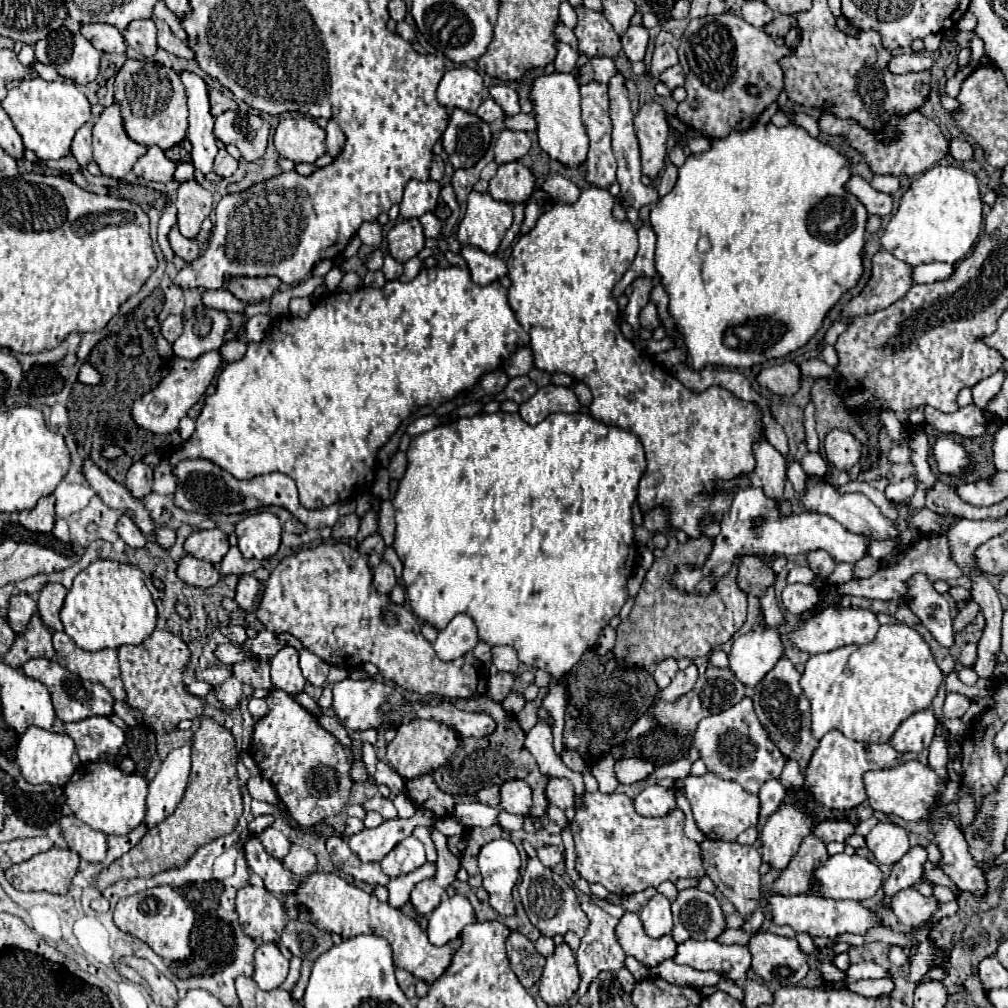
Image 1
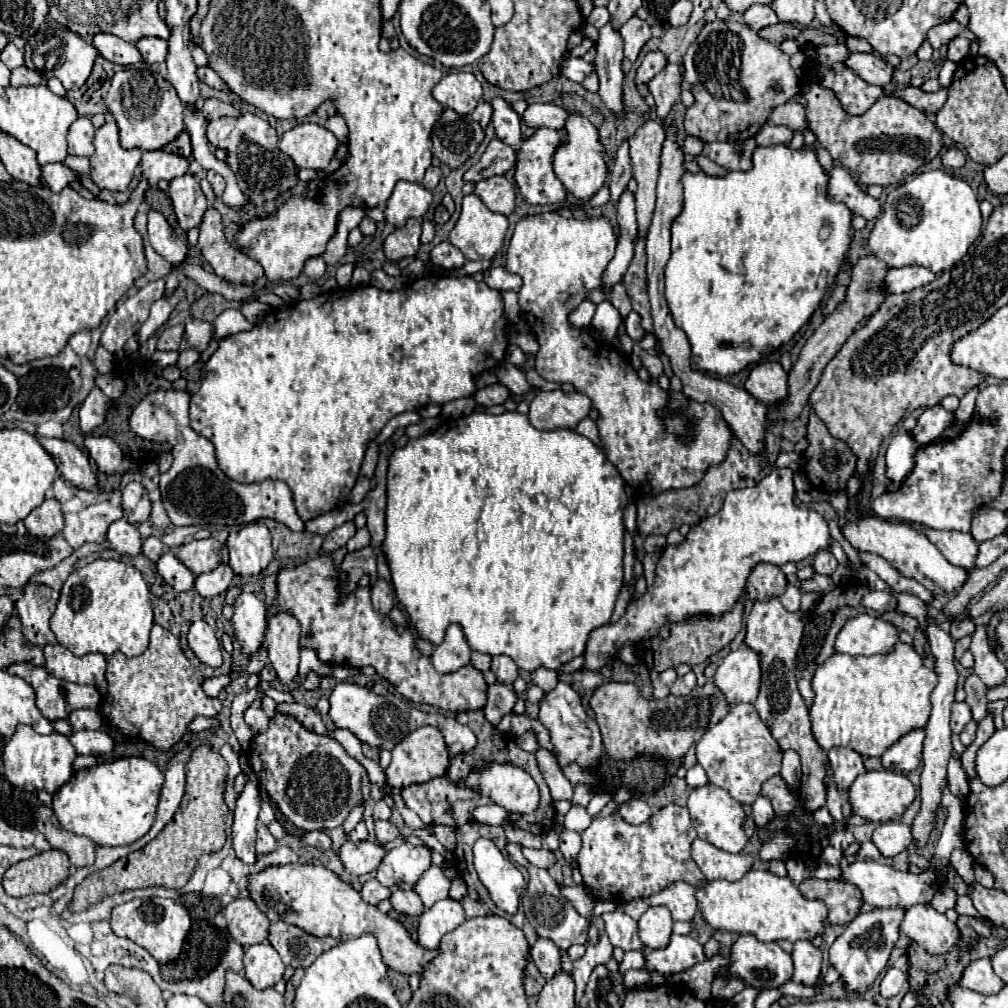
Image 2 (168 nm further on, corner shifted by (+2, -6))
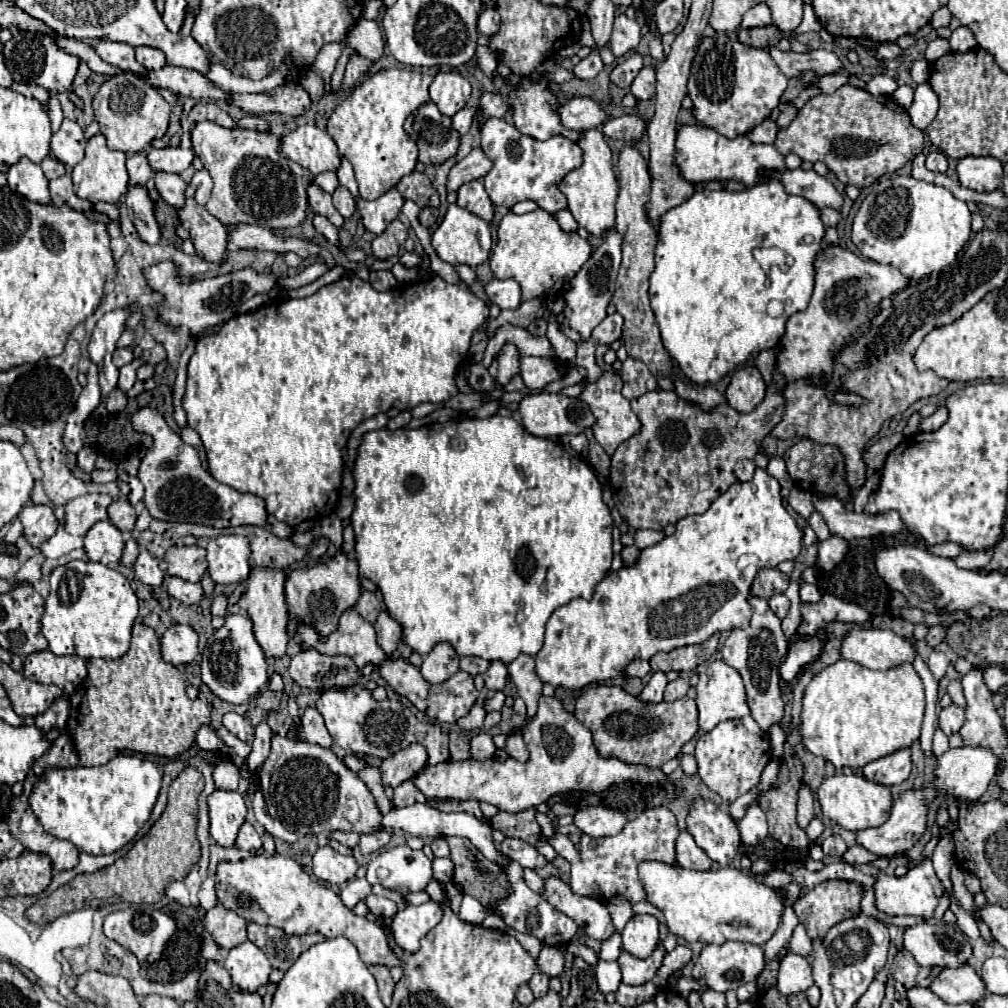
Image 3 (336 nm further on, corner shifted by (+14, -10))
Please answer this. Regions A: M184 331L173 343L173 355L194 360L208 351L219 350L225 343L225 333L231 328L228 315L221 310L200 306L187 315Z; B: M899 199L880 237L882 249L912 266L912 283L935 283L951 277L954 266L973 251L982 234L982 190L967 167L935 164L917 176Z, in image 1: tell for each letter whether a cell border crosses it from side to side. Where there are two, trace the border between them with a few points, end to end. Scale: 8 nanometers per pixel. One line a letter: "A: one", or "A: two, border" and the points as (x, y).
A: one
B: two, border (954, 265), (948, 262), (933, 261), (912, 266)

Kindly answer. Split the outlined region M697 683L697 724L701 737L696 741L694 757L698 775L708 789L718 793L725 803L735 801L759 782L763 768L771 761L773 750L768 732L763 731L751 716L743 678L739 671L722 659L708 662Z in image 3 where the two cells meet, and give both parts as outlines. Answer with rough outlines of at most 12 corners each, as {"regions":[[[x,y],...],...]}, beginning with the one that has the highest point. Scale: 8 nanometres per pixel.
{"regions":[[[722,659],[698,676],[700,733],[751,714],[743,678]],[[751,714],[702,732],[698,775],[725,803],[774,758]]]}

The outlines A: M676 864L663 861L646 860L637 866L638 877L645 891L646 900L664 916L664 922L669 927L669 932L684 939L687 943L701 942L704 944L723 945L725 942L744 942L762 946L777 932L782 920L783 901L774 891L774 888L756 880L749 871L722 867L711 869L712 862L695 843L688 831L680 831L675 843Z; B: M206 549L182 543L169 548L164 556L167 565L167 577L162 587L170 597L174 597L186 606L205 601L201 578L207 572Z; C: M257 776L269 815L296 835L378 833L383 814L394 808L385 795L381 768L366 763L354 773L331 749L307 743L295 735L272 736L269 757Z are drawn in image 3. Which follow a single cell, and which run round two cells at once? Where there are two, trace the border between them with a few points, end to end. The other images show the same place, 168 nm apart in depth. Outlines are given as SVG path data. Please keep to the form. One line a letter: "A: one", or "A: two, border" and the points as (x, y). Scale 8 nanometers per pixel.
A: two, border (676, 864), (678, 863), (684, 868), (696, 870), (710, 869)
B: two, border (168, 574), (192, 582), (199, 582)
C: two, border (357, 773), (358, 778), (367, 787), (382, 814)

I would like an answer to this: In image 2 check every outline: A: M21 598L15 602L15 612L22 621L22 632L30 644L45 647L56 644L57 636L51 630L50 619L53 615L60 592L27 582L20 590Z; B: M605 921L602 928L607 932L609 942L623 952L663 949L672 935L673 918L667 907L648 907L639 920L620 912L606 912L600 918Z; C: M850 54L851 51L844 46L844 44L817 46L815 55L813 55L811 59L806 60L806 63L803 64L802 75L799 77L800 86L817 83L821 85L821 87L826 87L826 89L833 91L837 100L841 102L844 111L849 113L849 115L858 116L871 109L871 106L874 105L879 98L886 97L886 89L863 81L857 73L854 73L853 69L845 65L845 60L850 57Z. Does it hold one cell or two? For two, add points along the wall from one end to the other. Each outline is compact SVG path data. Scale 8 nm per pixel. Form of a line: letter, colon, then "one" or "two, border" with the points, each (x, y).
A: one
B: two, border (638, 920), (637, 934), (647, 949)
C: one

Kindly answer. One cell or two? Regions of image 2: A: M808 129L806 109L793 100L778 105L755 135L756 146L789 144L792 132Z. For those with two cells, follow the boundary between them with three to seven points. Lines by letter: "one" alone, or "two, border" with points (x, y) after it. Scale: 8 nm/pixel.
A: two, border (766, 124), (784, 125), (791, 132)

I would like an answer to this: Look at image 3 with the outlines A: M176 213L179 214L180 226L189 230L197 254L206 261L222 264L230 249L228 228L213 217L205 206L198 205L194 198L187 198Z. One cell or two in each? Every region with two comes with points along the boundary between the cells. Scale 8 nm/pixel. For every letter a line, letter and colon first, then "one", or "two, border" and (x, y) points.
A: one

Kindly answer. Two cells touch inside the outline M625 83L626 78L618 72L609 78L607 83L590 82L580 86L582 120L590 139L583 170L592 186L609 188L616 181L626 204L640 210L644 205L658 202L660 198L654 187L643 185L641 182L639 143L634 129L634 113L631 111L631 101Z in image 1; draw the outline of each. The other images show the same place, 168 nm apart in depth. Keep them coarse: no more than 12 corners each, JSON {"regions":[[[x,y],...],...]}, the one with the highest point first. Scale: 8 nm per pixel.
{"regions":[[[609,78],[616,182],[634,209],[658,202],[642,165],[626,78]],[[608,85],[580,86],[592,186],[616,181]]]}

